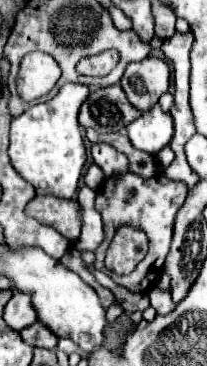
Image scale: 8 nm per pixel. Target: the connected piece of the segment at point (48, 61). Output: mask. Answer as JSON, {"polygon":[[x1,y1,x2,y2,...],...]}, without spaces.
{"polygon":[[42,51,26,53,20,61,20,71,16,77,18,95,24,101,40,99,52,91,58,79,60,79,60,67,54,61,54,57]]}

